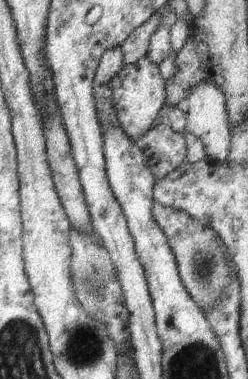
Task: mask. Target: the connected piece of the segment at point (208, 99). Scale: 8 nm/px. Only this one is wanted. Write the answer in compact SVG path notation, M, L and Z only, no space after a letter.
M213 83L199 85L185 102L188 115L187 133L193 134L204 145L206 159L210 163L223 163L229 153L230 121L226 111L225 95L223 89Z

